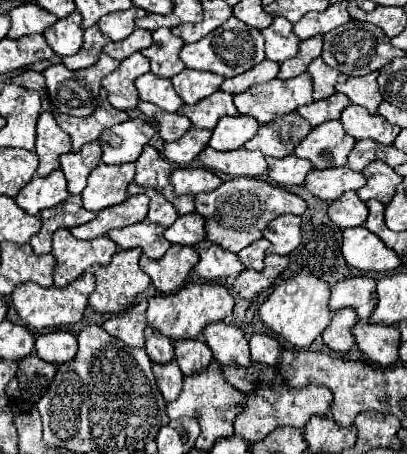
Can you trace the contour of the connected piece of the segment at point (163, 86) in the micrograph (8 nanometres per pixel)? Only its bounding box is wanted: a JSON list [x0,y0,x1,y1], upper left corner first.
[136,73,182,113]

